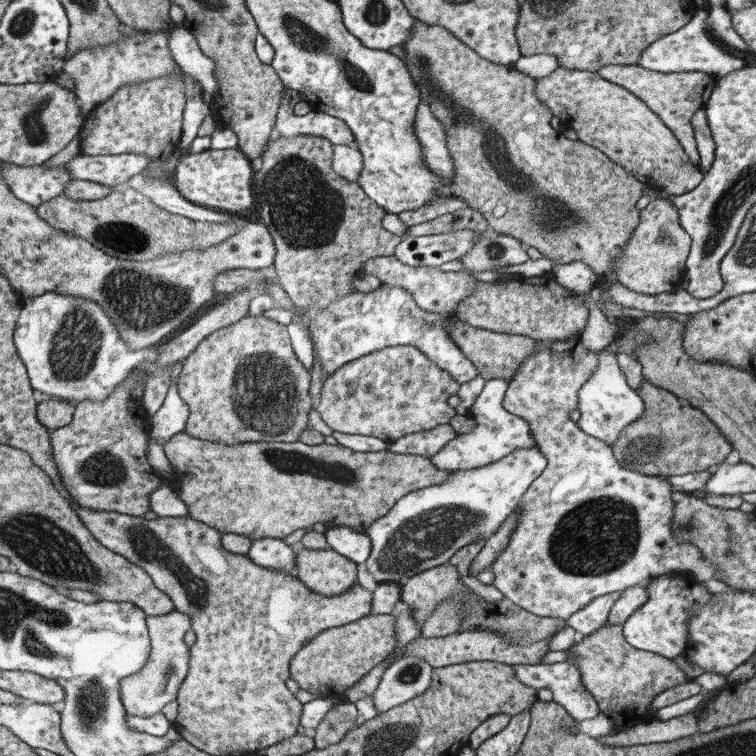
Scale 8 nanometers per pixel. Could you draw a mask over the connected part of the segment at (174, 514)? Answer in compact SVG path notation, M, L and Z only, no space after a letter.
M167 481L159 484L148 494L149 508L161 518L185 518L188 516L186 504L177 491Z

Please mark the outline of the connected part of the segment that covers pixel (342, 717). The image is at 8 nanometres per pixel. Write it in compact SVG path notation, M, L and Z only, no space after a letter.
M353 703L333 705L315 727L314 748L322 749L335 744L341 737L353 729L356 719L356 706Z

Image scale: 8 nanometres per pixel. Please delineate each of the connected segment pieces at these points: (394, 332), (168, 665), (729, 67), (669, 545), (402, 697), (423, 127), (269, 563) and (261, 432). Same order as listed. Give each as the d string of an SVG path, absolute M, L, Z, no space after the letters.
M381 283L374 291L354 291L332 302L310 320L309 332L315 342L321 368L329 375L347 362L365 354L385 347L409 345L420 350L435 366L446 370L447 374L461 385L476 377L478 372L450 339L450 328L459 322L454 311L439 314L421 310L406 290Z
M173 608L170 613L159 615L156 619L146 617L146 626L150 638L147 663L135 674L122 678L119 683L120 699L129 716L157 714L168 702L176 700L176 692L188 670L188 646L183 640L184 634L190 630L188 616Z
M707 8L695 9L689 22L686 22L679 30L674 30L671 34L661 36L661 38L656 39L645 50L641 51L635 65L658 73L707 73L715 79L725 76L731 71L743 68L745 66L743 60L727 54L721 48L722 45L708 33L705 28L707 17Z
M577 335L564 341L535 341L534 351L522 360L508 381L503 409L527 423L534 444L546 459L546 467L521 495L515 529L505 550L487 568L494 576L492 585L520 609L564 622L596 596L620 592L669 571L689 570L699 582L716 576L716 566L704 559L695 545L674 539L669 530L674 509L669 481L621 468L608 444L579 430L569 420L569 413L577 407L577 391L598 365L598 354L579 342Z
M408 656L392 662L370 694L376 714L419 696L429 686L431 675L432 667L423 658Z
M427 102L416 106L415 118L412 122L414 135L420 144L424 165L447 185L454 173L454 163L446 147L446 134L442 124L431 114Z
M258 538L251 541L246 552L252 563L292 575L296 574L294 554L293 547L287 547L282 539L274 538Z
M247 314L237 320L237 322L232 322L219 330L214 330L205 338L202 338L202 341L186 357L187 359L185 359L185 363L181 367L179 377L177 377L177 394L185 402L187 410L189 410L189 415L187 415L187 421L185 421L185 427L183 428L184 434L199 440L216 442L223 446L235 446L235 443L246 442L295 442L298 440L299 434L308 427L307 417L314 403L308 392L310 371L296 359L285 325L267 319L262 315Z

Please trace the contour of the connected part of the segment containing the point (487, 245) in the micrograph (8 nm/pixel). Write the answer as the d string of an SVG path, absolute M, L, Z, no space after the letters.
M488 228L479 240L461 257L461 262L472 271L505 268L521 264L527 259L523 244L516 238L496 233Z

